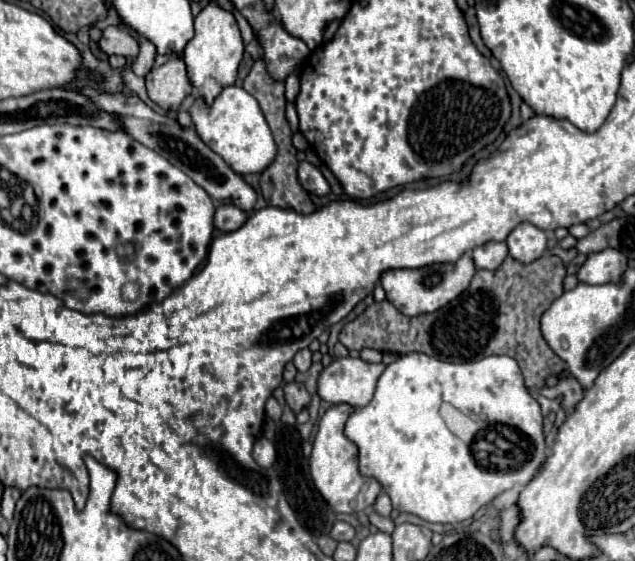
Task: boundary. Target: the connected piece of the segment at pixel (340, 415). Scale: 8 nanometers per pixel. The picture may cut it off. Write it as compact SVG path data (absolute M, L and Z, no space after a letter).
M339 403L321 417L319 429L313 441L311 453L311 477L323 499L331 505L337 513L357 513L371 509L377 495L381 493L381 483L375 477L365 477L359 471L359 455L357 445L345 437L345 423L349 415L355 411L349 403Z

